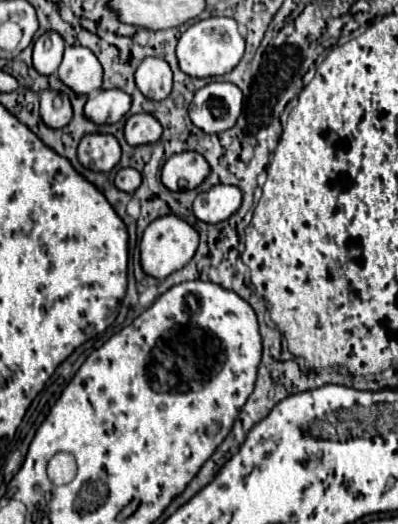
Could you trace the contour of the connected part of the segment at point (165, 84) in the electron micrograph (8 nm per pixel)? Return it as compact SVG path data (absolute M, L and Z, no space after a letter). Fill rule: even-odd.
M145 58L135 72L135 84L145 98L161 100L171 92L173 74L163 58Z

